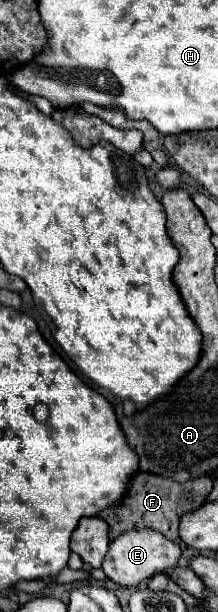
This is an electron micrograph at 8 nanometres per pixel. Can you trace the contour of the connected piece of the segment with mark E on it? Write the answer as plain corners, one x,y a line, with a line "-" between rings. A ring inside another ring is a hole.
152,528
128,530
128,532
122,532
118,538
114,538
110,542
110,548
108,548
108,554
104,558
102,570
116,584
136,586
136,584
140,584
142,580
146,580
148,576
152,576
156,572
164,572
168,568
174,568
178,558
180,558
180,546
176,542
168,540
166,536
162,536
160,532
154,532

